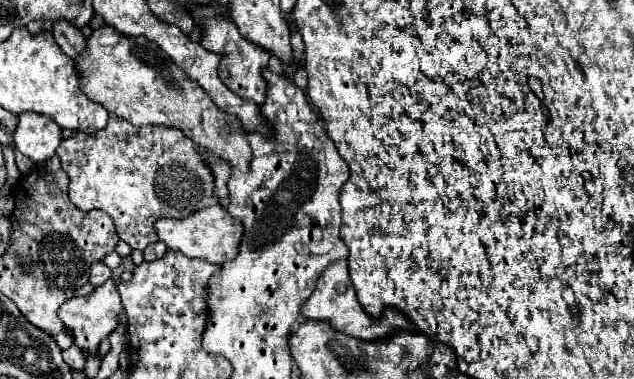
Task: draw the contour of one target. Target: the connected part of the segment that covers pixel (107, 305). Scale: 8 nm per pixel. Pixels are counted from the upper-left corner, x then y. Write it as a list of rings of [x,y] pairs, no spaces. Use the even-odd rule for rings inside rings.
[[[109,279],[105,281],[101,287],[97,287],[91,295],[85,297],[73,297],[69,301],[65,301],[57,315],[63,321],[65,329],[73,335],[73,343],[83,351],[83,355],[87,357],[97,357],[99,355],[99,343],[103,339],[107,339],[119,325],[119,315],[123,313],[123,305],[117,293],[115,283]]]

